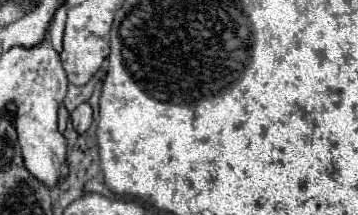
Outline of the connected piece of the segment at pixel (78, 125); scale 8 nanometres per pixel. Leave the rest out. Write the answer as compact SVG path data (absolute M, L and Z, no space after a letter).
M87 102L77 106L75 112L71 114L71 122L73 122L73 128L77 134L87 132L87 128L91 126L91 106Z

